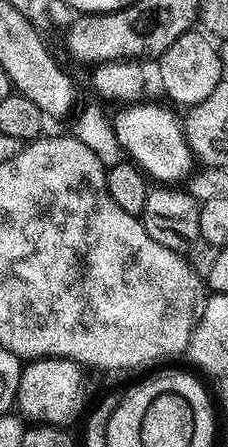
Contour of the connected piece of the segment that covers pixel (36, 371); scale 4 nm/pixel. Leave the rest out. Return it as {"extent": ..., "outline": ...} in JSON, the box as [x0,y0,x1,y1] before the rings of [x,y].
{"extent":[17,357,88,428],"outline":[[[47,357],[27,362],[23,366],[18,386],[17,410],[27,420],[30,418],[31,424],[69,428],[71,426],[69,423],[76,422],[78,418],[79,422],[83,418],[84,408],[88,403],[88,396],[81,385],[83,372],[83,368],[73,363],[71,359]]]}

